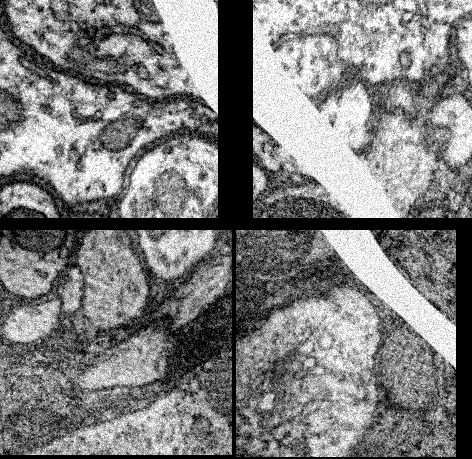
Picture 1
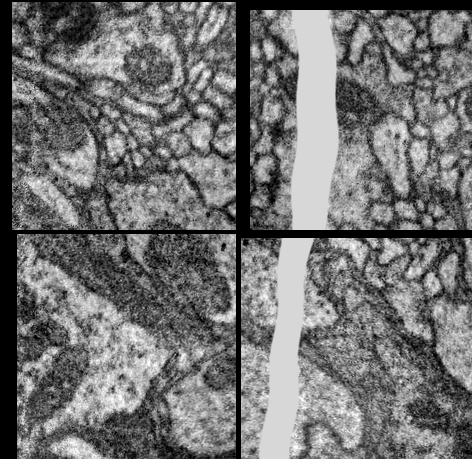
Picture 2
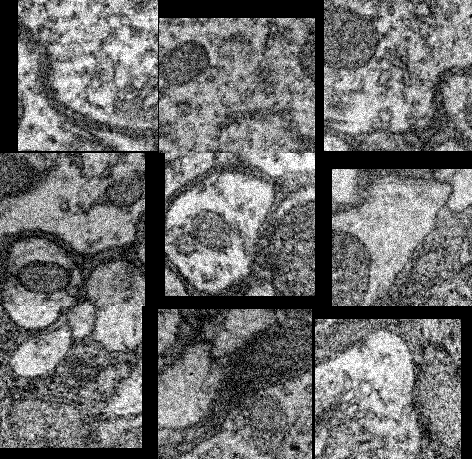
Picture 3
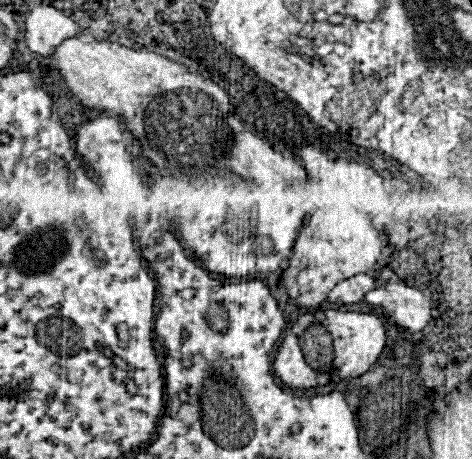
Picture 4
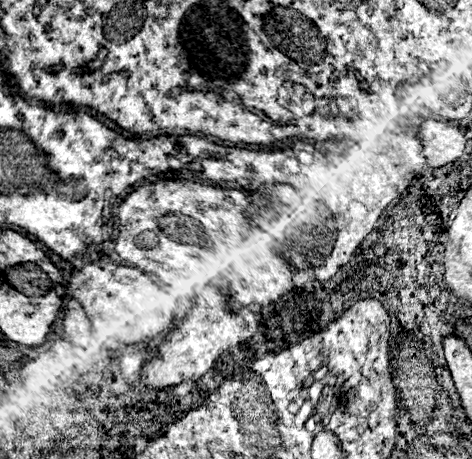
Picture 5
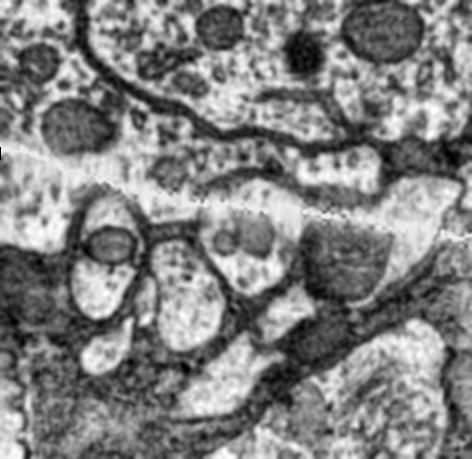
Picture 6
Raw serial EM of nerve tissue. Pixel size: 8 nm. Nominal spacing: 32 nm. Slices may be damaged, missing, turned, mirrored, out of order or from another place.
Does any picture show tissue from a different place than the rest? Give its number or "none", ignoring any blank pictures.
2

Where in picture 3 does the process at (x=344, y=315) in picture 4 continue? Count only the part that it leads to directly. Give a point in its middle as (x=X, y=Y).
(x=34, y=306)

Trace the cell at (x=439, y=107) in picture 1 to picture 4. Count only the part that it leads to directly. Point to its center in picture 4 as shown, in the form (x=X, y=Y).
(x=46, y=26)

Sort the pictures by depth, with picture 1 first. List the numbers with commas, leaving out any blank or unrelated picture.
1, 3, 6, 4, 5

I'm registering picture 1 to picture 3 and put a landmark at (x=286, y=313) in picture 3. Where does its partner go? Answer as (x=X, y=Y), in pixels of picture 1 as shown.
(x=242, y=272)

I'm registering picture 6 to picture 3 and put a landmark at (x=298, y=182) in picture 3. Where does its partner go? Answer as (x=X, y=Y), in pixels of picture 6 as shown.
(x=331, y=196)

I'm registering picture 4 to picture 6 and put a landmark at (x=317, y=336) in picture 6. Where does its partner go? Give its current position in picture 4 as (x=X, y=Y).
(x=274, y=127)

